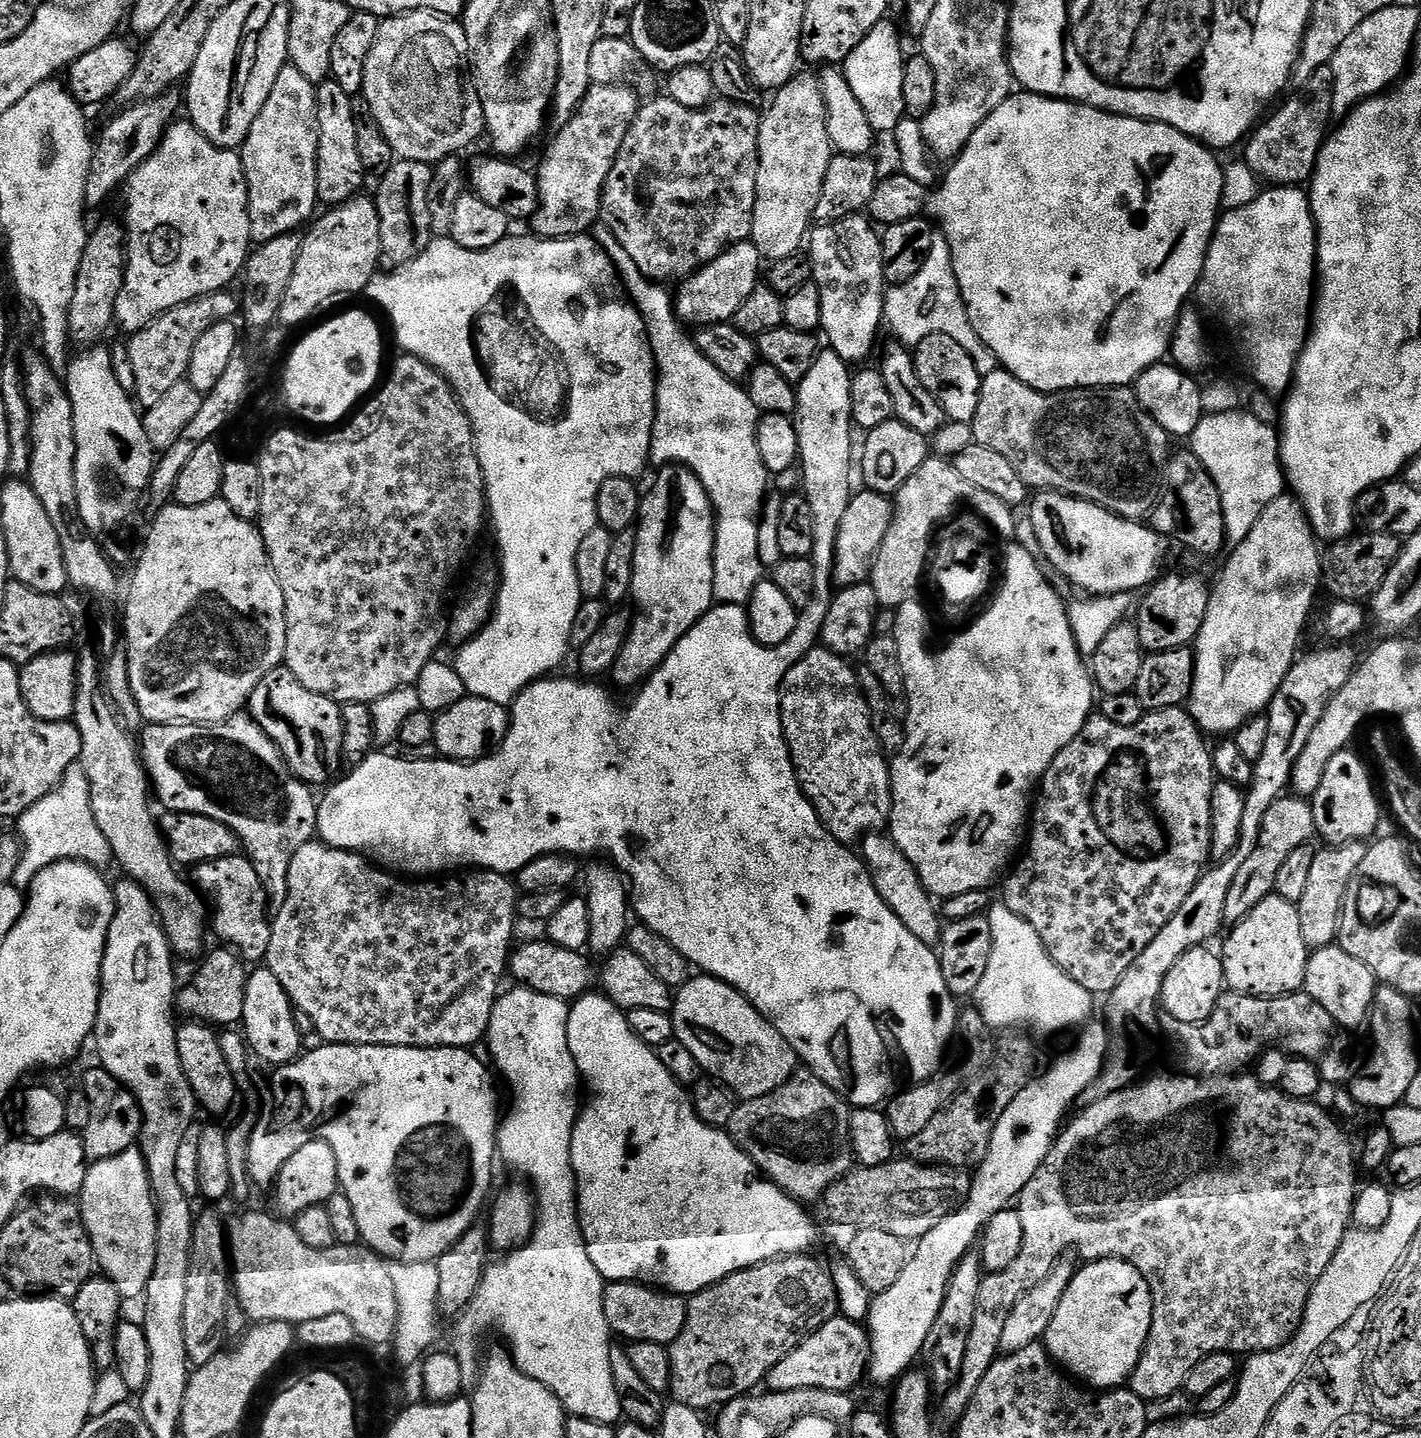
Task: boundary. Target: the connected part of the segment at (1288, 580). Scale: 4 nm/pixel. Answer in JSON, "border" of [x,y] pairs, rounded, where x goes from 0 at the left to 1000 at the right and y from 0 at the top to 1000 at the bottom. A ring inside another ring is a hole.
{"border":[[[904,344],[897,346],[897,349],[888,355],[888,360],[882,363],[882,369],[880,369],[880,371],[877,371],[877,374],[866,382],[867,385],[863,385],[864,390],[859,398],[859,404],[852,409],[849,433],[846,433],[846,438],[842,442],[840,471],[835,487],[840,502],[851,513],[863,513],[871,509],[878,501],[885,500],[892,493],[899,477],[902,477],[902,471],[905,471],[912,461],[915,442],[920,434],[926,411],[930,409],[930,381],[928,380],[928,373],[915,348],[911,344]]]}

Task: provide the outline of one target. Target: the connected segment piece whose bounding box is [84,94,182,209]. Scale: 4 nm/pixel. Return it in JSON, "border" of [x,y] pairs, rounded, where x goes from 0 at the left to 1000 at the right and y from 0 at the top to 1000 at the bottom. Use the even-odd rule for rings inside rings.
{"border":[[[122,65],[109,67],[107,70],[91,72],[70,92],[70,97],[67,98],[63,113],[63,121],[61,121],[60,143],[63,145],[70,145],[76,139],[78,134],[84,134],[86,129],[94,121],[94,118],[115,97],[119,86],[122,86],[124,77],[127,77],[128,70]]]}

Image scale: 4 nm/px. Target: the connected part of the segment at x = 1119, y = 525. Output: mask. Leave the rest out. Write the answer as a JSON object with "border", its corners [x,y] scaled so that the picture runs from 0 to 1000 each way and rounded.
{"border":[[[730,341],[726,346],[722,357],[725,363],[728,363],[732,387],[738,389],[737,394],[740,394],[747,403],[752,403],[756,408],[761,409],[763,411],[761,412],[766,414],[783,414],[787,412],[799,413],[807,410],[817,400],[816,394],[819,392],[819,386],[821,385],[823,378],[807,364],[791,362],[766,348],[759,348],[747,342]]]}

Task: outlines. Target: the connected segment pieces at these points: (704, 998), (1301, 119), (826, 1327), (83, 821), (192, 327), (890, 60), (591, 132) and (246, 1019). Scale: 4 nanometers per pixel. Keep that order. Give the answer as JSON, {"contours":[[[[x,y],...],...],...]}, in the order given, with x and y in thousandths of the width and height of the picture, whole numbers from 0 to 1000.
{"contours":[[[[488,678],[475,691],[473,697],[473,710],[476,723],[491,736],[493,746],[498,747],[521,766],[536,764],[542,758],[548,758],[562,744],[560,731],[545,716],[545,713],[517,686],[508,683],[505,679]]],[[[924,55],[920,61],[913,63],[915,64],[913,67],[908,67],[878,95],[878,104],[874,111],[890,129],[918,129],[923,126],[923,120],[926,119],[926,108],[936,92],[935,83],[938,83],[937,59],[934,55],[929,55]]],[[[589,914],[586,918],[581,919],[573,928],[570,928],[567,933],[564,933],[558,940],[553,942],[553,944],[550,944],[550,947],[548,947],[545,953],[542,953],[540,965],[545,968],[575,965],[599,969],[600,965],[605,959],[609,959],[612,939],[609,921]]],[[[56,530],[45,535],[42,546],[15,566],[13,573],[13,583],[15,589],[8,614],[15,619],[22,618],[25,608],[32,605],[32,602],[44,598],[57,598],[58,601],[71,605],[80,600],[77,586],[75,586],[75,580],[72,580],[72,577],[69,577],[69,572],[66,572],[66,563],[63,561],[63,544]]],[[[160,202],[148,203],[134,210],[128,210],[128,213],[117,216],[113,220],[109,220],[100,229],[92,232],[89,237],[90,248],[94,257],[94,278],[99,284],[108,284],[120,269],[130,266],[134,246],[137,246],[139,235],[142,235],[142,232],[145,232],[145,229],[156,222],[156,218],[163,221],[169,217],[168,208],[162,204]]],[[[627,13],[619,14],[617,18],[613,21],[601,33],[598,40],[594,42],[593,49],[601,63],[601,67],[609,77],[613,89],[618,93],[629,92],[632,85],[637,83],[637,72],[635,69],[635,49],[638,41],[635,36],[633,24],[631,18],[626,15]]],[[[438,58],[417,59],[412,68],[410,68],[410,71],[406,74],[405,80],[396,86],[393,90],[394,92],[389,96],[388,101],[384,104],[383,109],[380,111],[380,118],[376,118],[380,145],[374,150],[373,158],[378,165],[396,167],[398,164],[410,164],[422,153],[422,138],[425,134],[425,127],[432,115],[435,104],[438,104],[438,99],[448,78],[450,77],[451,72],[451,67]]],[[[180,672],[175,677],[173,683],[173,697],[170,699],[170,720],[177,734],[186,737],[191,741],[205,740],[212,734],[213,721],[207,712],[205,695],[198,688],[198,683],[193,680],[188,672]]]]}

